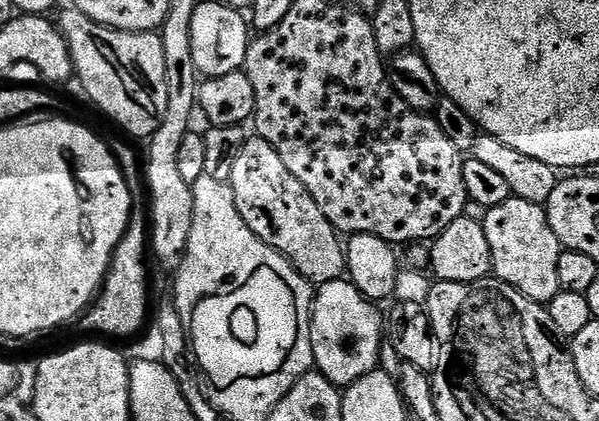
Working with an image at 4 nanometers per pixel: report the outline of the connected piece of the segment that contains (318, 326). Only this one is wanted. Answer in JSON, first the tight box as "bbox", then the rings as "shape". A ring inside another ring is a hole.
{"bbox":[308,278,384,386],"shape":[[[346,278],[317,285],[313,297],[314,307],[308,317],[313,367],[339,386],[356,382],[364,374],[375,371],[384,349],[384,316],[378,313],[379,305]]]}

